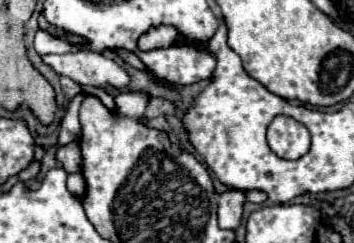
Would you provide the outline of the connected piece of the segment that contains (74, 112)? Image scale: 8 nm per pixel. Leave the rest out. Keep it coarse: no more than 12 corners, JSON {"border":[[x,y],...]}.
{"border":[[84,95],[72,99],[62,125],[58,143],[78,141],[78,107]]}

